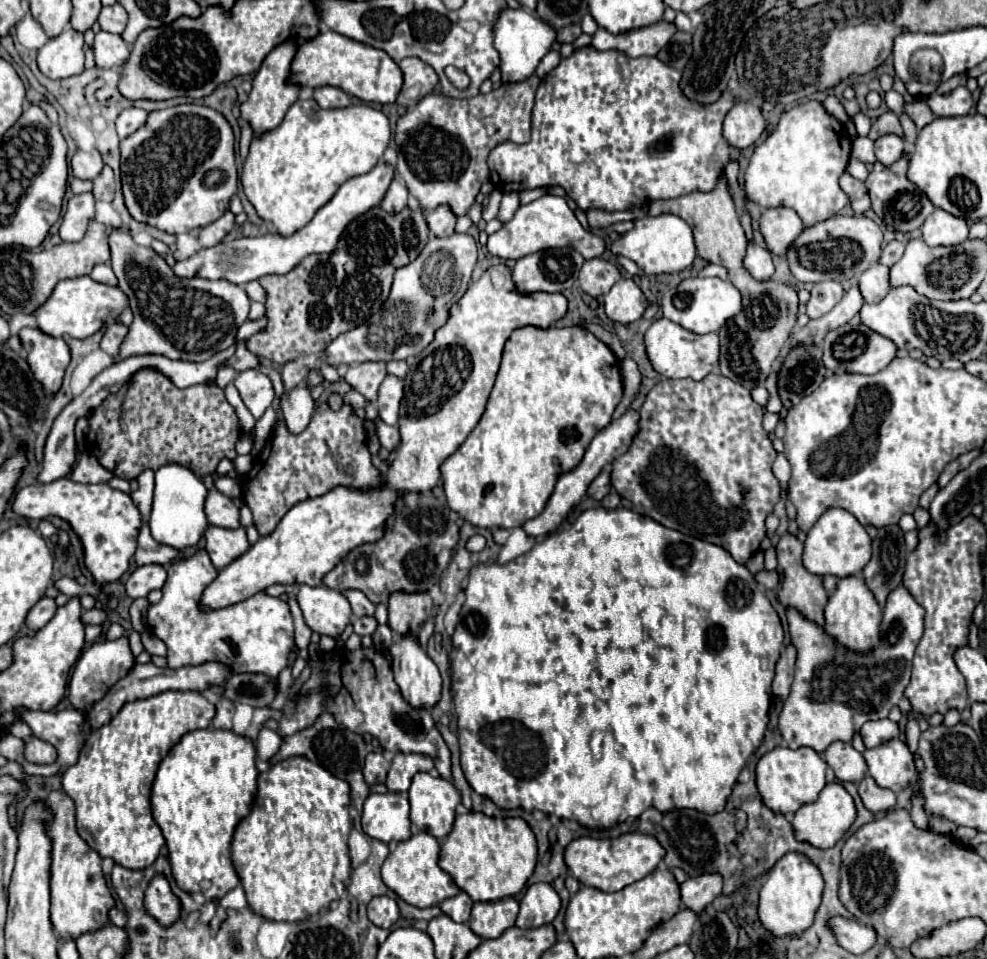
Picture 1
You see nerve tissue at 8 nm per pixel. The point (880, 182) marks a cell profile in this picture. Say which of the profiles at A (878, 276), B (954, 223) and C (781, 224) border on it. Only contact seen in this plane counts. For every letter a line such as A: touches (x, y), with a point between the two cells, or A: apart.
A: apart
B: touches (925, 219)
C: apart

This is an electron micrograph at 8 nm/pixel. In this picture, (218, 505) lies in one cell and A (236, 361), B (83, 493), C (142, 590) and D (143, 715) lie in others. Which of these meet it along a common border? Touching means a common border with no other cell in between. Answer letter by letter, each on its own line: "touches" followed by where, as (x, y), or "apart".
A: apart
B: apart
C: apart
D: apart

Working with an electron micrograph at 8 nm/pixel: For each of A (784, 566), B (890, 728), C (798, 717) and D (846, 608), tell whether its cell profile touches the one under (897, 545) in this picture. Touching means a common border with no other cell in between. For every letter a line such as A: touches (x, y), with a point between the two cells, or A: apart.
A: apart
B: apart
C: touches (889, 593)
D: touches (870, 591)

